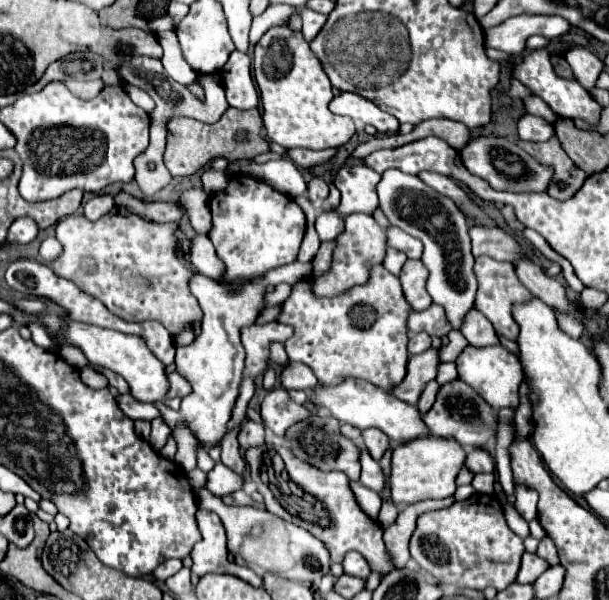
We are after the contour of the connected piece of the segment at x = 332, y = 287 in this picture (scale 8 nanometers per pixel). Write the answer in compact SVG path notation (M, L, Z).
M354 213L346 217L346 229L336 237L336 247L332 253L330 269L318 277L308 277L312 281L312 293L318 297L336 297L352 289L354 285L364 285L370 279L370 269L380 265L386 257L386 229L382 229L374 217L366 213Z

